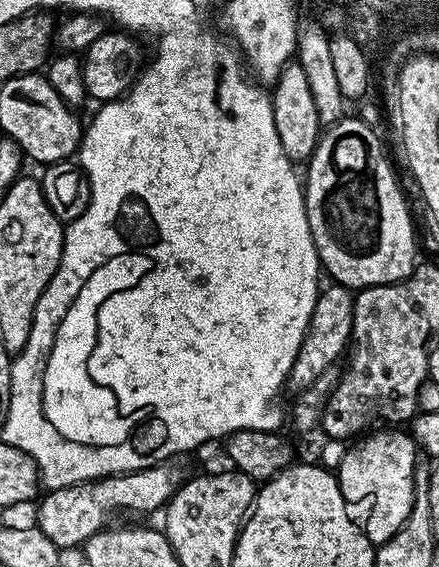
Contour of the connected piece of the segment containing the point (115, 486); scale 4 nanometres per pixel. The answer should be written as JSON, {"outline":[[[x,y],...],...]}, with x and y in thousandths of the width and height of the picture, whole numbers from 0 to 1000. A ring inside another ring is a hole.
{"outline":[[[355,818],[349,824],[337,824],[330,829],[319,831],[301,831],[292,832],[285,838],[253,838],[239,840],[232,845],[203,848],[196,852],[171,852],[166,857],[146,857],[141,862],[109,866],[87,887],[87,922],[84,928],[89,929],[91,937],[105,940],[109,947],[118,954],[123,954],[123,961],[137,966],[141,972],[153,972],[164,965],[180,966],[194,952],[205,949],[210,944],[219,942],[221,937],[230,935],[244,922],[239,922],[241,914],[246,914],[255,905],[273,899],[273,901],[292,901],[296,898],[305,898],[314,905],[337,905],[342,901],[355,901],[364,896],[364,899],[380,889],[383,882],[390,880],[401,871],[401,861],[410,854],[410,841],[405,841],[403,834],[396,831],[394,818]]]}

